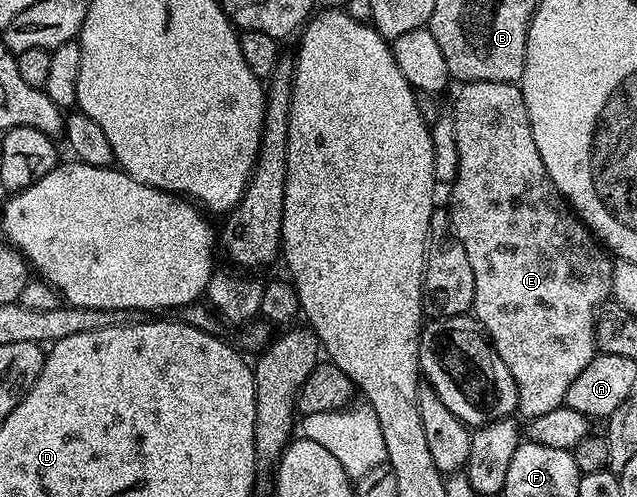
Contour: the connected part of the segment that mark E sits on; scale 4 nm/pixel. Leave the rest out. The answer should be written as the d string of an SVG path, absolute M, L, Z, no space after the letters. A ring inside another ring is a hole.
M464 82L458 87L459 95L455 98L453 117L457 128L457 156L459 167L455 181L450 183L451 206L449 217L455 238L469 252L469 265L473 268L473 284L475 285L474 317L483 328L484 334L491 339L497 356L505 360L505 368L509 368L509 376L517 384L520 415L530 420L537 416L545 416L545 412L553 412L553 408L564 405L567 401L569 384L577 380L581 368L589 364L596 356L595 326L597 311L612 297L611 293L611 268L613 258L605 249L602 242L588 230L579 215L567 204L563 193L555 187L549 172L545 172L545 164L541 160L541 152L537 152L537 140L533 140L529 112L525 108L522 89L514 82Z

